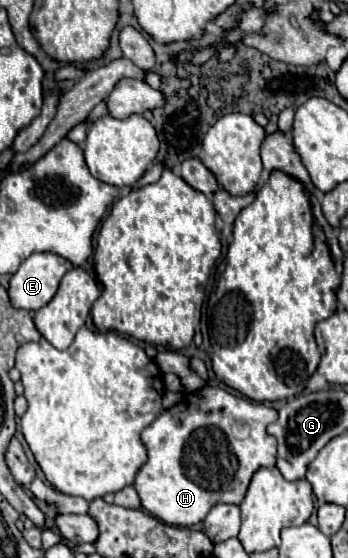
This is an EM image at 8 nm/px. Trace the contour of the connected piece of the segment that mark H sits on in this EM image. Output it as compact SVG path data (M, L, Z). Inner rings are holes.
M206 385L200 391L184 395L180 403L166 409L140 435L146 451L148 451L148 461L140 467L140 471L136 473L136 481L134 481L142 507L152 517L156 517L168 525L190 527L194 523L200 523L206 517L206 513L210 511L210 507L216 503L240 505L254 471L260 467L274 467L274 463L276 463L276 439L266 433L266 427L270 423L274 423L276 419L278 419L276 409L236 397L220 387ZM236 421L240 421L242 425L248 425L250 433L246 439L238 439L232 433L232 425Z

